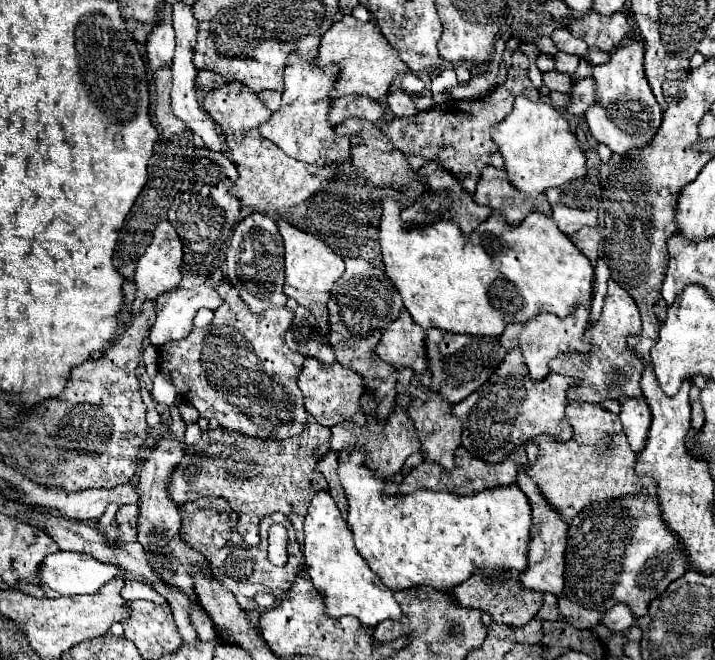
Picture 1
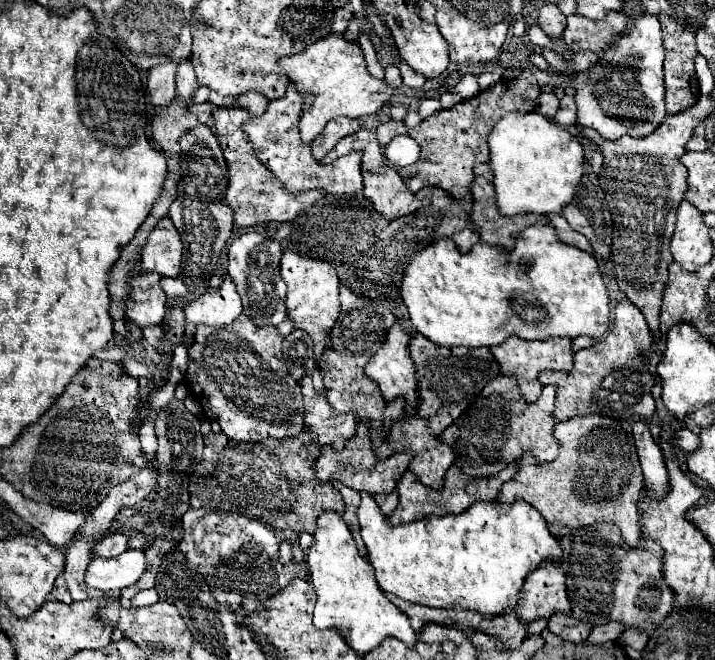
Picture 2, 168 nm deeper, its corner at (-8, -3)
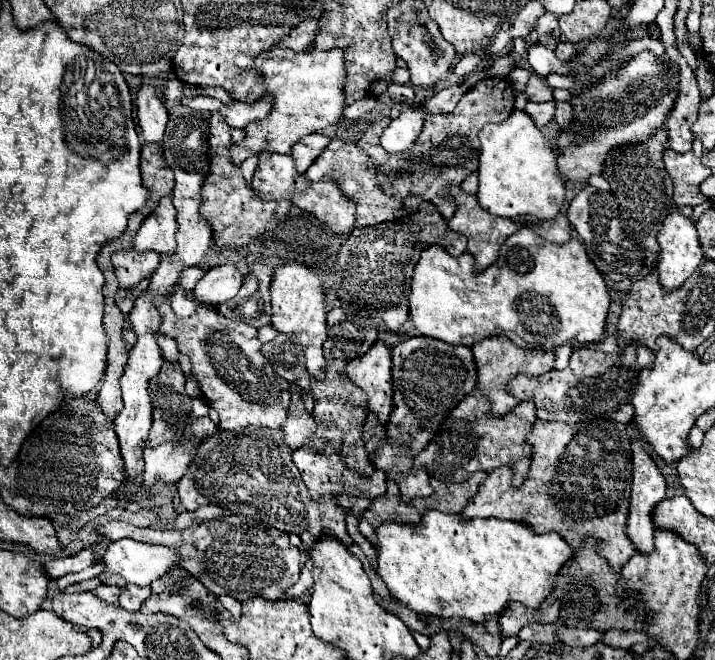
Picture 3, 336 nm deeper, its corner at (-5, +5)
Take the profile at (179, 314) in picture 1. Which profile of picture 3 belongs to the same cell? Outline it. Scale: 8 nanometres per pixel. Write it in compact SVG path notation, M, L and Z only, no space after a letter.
M246 262L222 264L208 270L194 288L198 302L206 306L216 306L220 302L232 300L238 294L248 274L250 274L250 268Z

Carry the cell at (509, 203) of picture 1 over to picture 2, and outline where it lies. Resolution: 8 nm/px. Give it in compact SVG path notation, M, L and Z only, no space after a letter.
M477 176L473 180L473 212L471 222L481 232L481 240L487 244L501 244L509 250L513 250L517 236L533 224L549 224L549 218L543 214L517 214L513 218L505 218L497 210L495 190L489 180L483 176Z

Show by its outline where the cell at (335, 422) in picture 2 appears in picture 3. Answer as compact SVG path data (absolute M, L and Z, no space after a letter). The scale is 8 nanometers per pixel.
M296 384L290 386L290 408L288 408L288 418L282 424L284 432L284 442L296 450L296 448L310 448L314 452L324 452L328 446L334 450L340 448L342 444L342 432L336 426L318 426L312 414L304 410L302 404L302 394Z

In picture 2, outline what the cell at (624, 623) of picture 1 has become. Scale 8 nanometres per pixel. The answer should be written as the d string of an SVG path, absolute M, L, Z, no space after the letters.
M607 622L603 626L595 626L591 636L587 638L589 644L605 644L605 642L613 642L621 636L621 632L625 630L625 626L621 626L621 622Z

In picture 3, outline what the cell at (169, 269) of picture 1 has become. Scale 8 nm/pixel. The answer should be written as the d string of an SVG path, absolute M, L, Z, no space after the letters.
M168 196L158 200L158 206L152 214L142 222L136 238L134 248L138 252L154 250L154 252L174 252L176 250L176 210Z

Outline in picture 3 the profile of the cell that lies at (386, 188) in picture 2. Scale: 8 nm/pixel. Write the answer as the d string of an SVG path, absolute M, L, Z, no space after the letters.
M332 140L330 146L326 146L326 150L322 150L322 154L306 170L304 176L310 182L318 182L324 176L334 178L342 194L346 194L356 204L356 226L376 226L382 222L390 222L406 211L402 208L400 200L394 200L382 192L382 188L376 182L376 168L372 166L370 158L354 142Z

